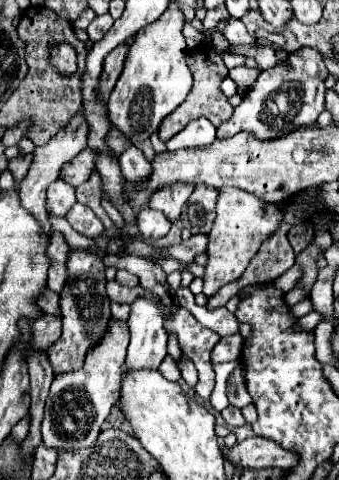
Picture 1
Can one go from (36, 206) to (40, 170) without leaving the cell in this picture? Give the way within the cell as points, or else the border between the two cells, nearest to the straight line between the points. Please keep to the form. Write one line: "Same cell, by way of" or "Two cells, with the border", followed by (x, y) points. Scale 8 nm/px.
Same cell, by way of (39, 184)

